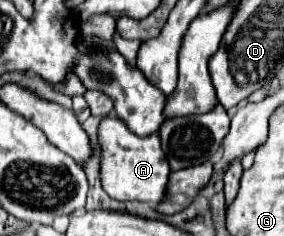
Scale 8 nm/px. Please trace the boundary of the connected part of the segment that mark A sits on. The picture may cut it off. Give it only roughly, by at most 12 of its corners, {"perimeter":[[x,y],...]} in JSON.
{"perimeter":[[119,119],[97,131],[111,199],[161,203],[169,163],[159,133]]}

